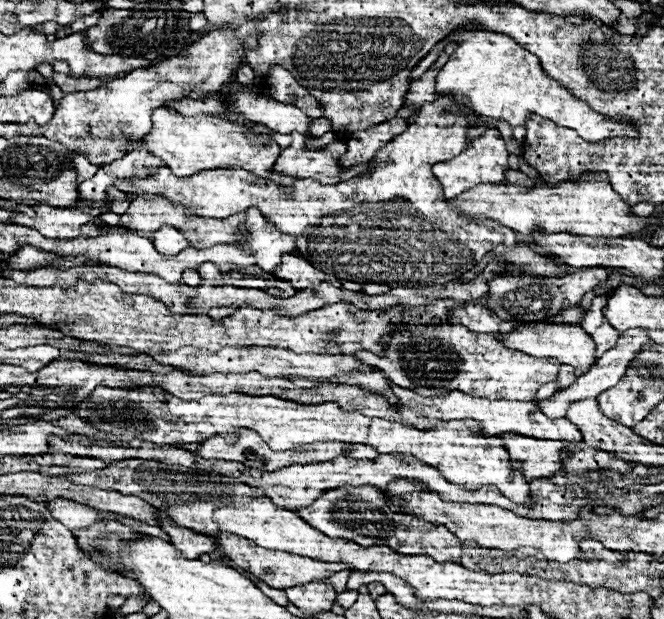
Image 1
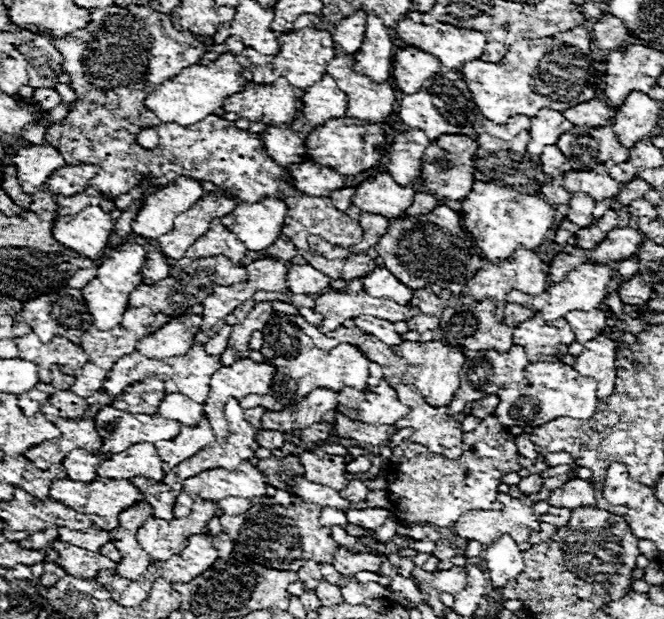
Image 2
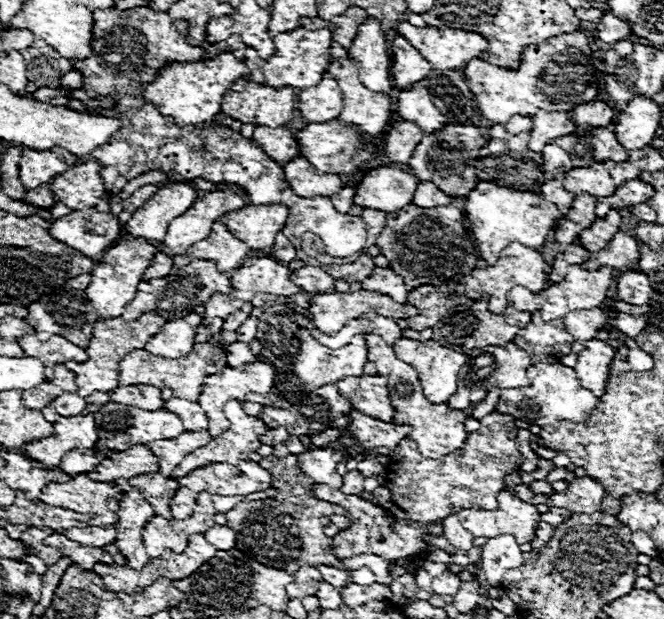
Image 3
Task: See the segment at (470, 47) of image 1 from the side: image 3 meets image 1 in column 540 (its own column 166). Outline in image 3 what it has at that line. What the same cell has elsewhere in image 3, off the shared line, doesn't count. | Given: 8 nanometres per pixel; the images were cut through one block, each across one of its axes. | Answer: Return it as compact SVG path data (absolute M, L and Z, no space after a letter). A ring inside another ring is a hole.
M228 52L212 60L170 64L160 72L154 82L144 86L144 100L154 104L162 116L172 116L174 122L182 128L190 124L202 124L220 112L224 94L238 78L244 78L246 74L250 74L248 66L238 58L230 56Z

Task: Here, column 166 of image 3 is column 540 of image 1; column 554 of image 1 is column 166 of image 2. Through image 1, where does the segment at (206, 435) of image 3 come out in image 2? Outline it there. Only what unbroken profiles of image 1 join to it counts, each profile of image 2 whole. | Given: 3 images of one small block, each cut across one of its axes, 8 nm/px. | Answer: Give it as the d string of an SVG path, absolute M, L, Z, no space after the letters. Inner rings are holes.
M206 416L200 420L200 428L188 428L182 424L182 432L174 440L160 440L156 442L156 450L162 456L162 468L168 472L172 466L180 464L182 460L194 456L198 450L202 450L206 444L210 444L214 438L210 422Z

